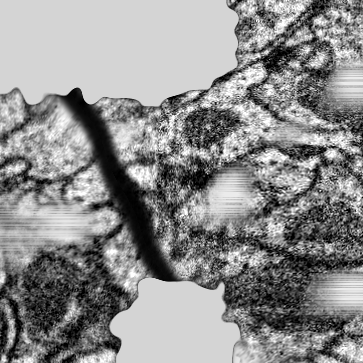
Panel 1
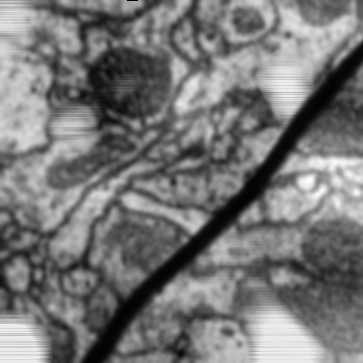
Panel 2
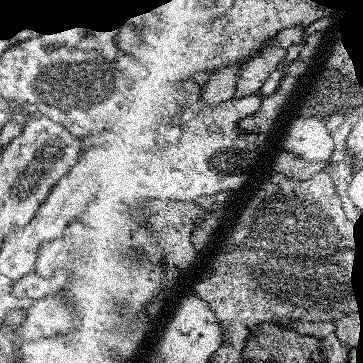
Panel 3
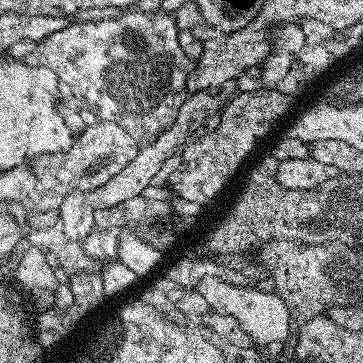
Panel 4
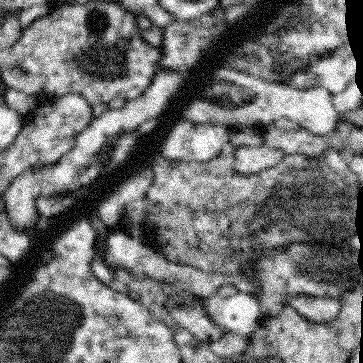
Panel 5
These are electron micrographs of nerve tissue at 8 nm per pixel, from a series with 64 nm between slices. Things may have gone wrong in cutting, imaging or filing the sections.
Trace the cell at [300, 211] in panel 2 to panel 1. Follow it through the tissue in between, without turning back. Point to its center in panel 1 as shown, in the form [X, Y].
[292, 176]

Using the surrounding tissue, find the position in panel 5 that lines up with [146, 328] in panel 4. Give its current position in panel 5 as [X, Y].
[104, 312]

